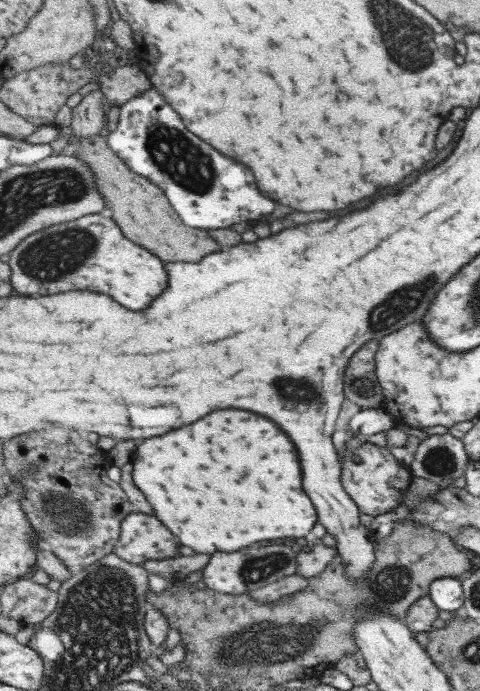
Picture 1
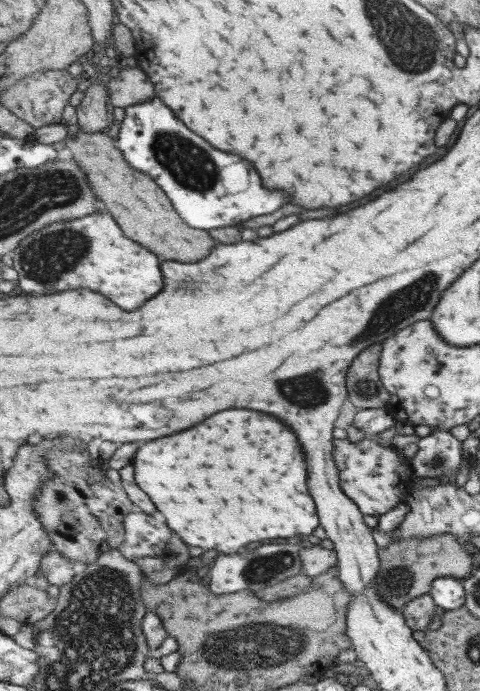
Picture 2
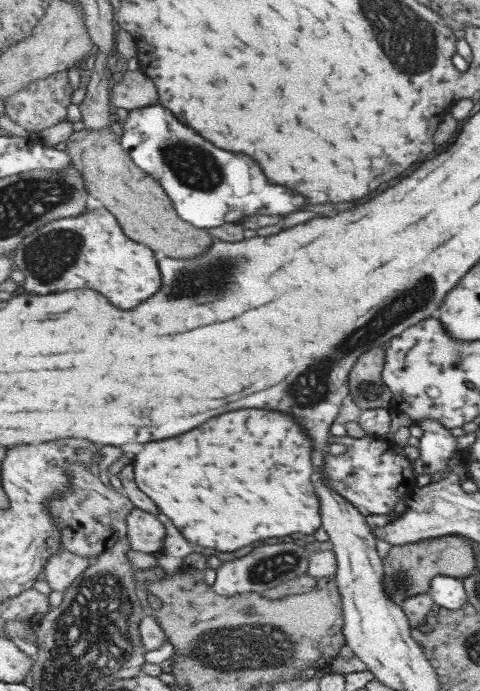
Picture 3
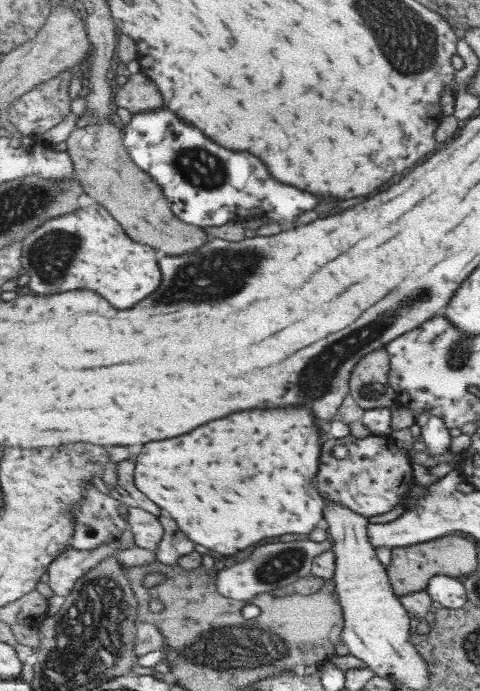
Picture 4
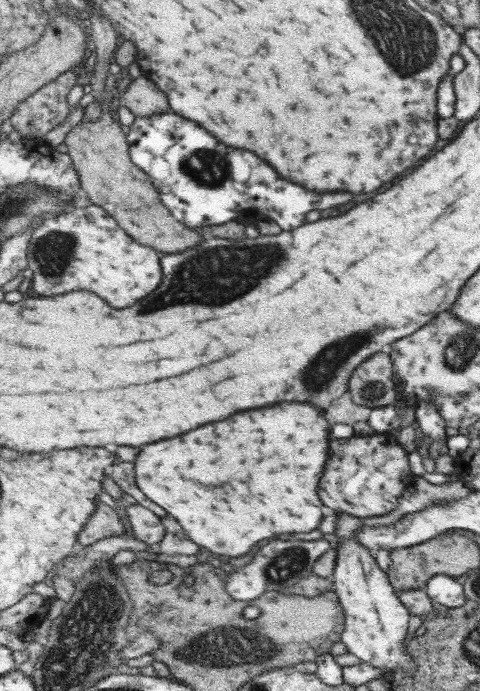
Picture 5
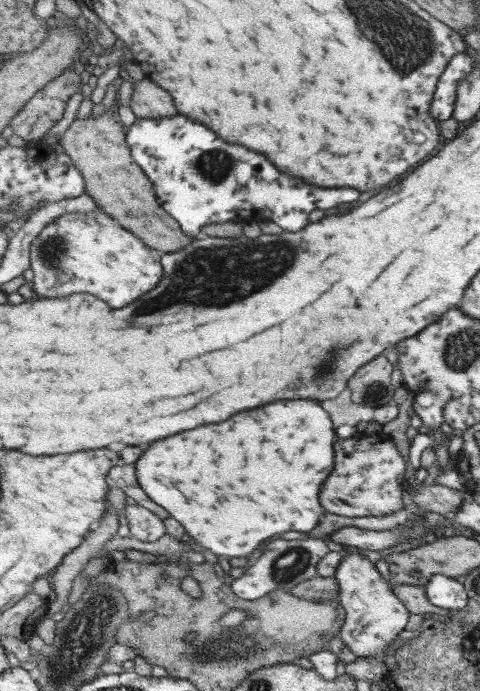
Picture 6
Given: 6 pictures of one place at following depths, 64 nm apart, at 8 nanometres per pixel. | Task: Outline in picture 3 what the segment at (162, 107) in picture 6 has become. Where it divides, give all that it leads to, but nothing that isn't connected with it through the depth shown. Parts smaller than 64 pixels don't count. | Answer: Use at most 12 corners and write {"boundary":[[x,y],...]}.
{"boundary":[[126,71],[112,83],[113,107],[157,104],[155,82]]}

